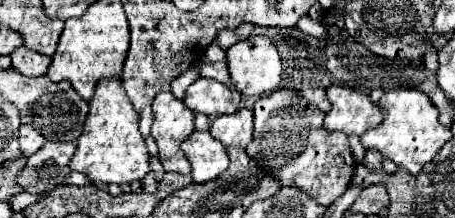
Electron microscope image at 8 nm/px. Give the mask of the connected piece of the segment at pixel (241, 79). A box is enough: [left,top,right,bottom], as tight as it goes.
[227,35,281,95]

